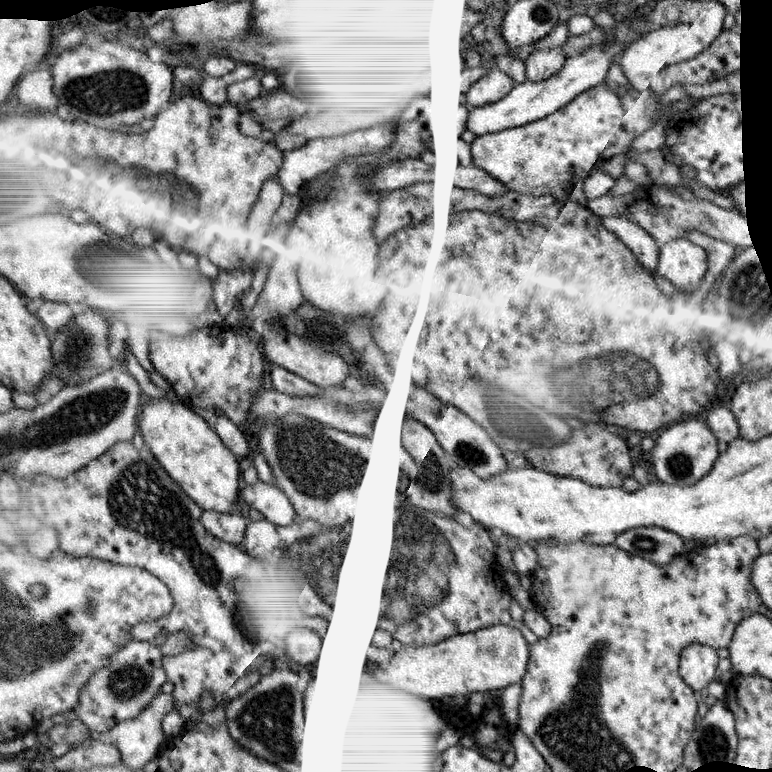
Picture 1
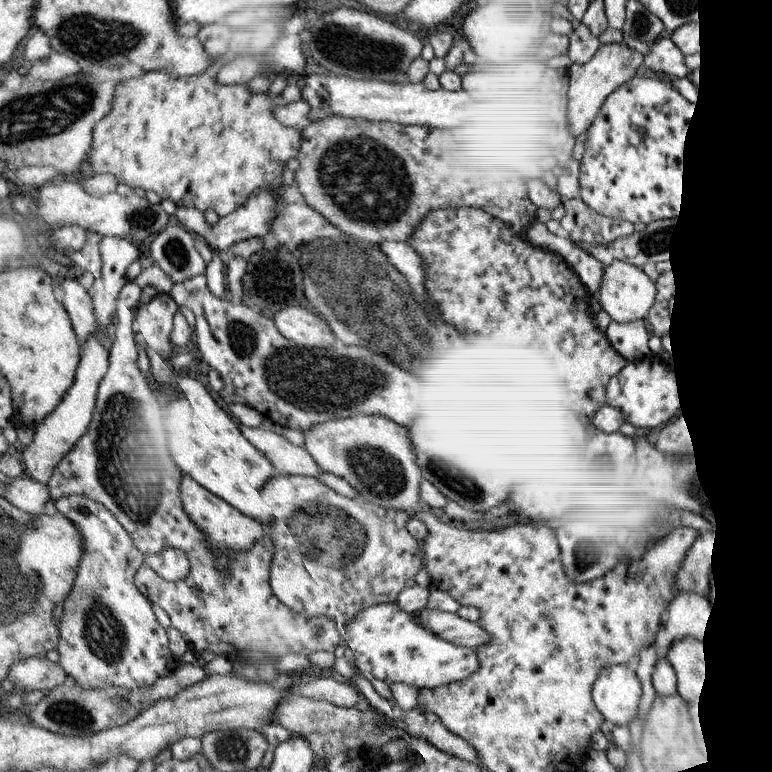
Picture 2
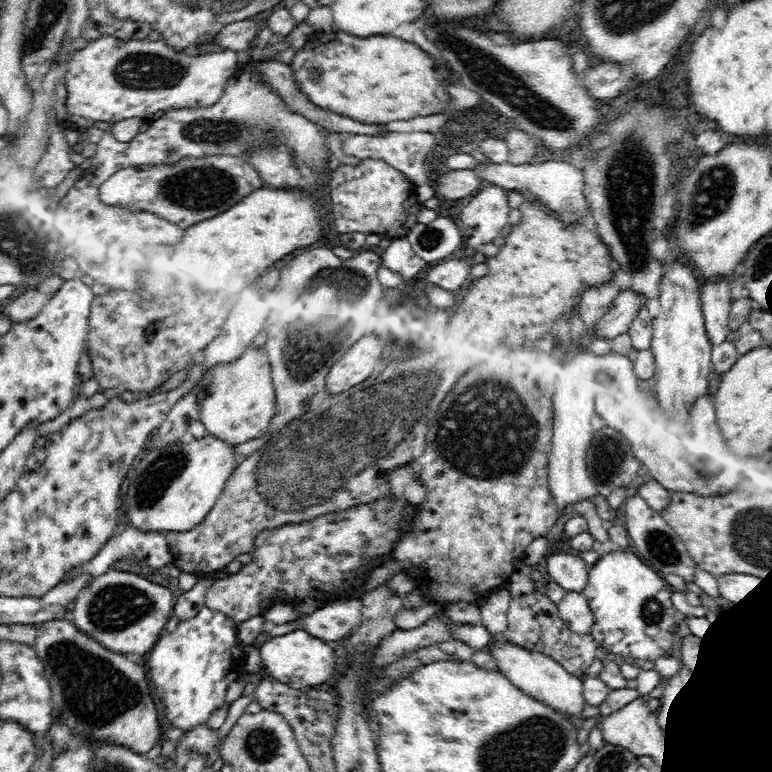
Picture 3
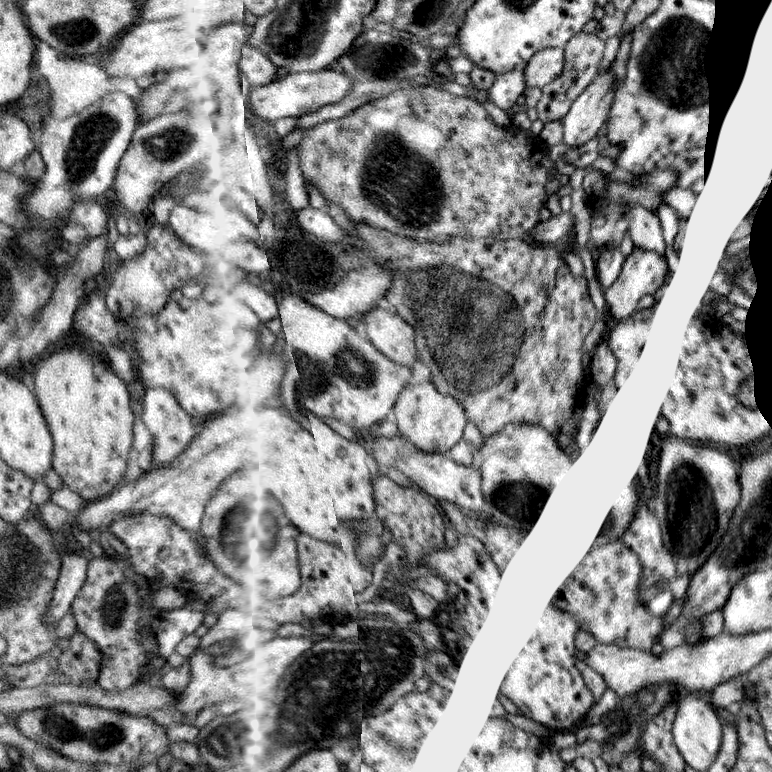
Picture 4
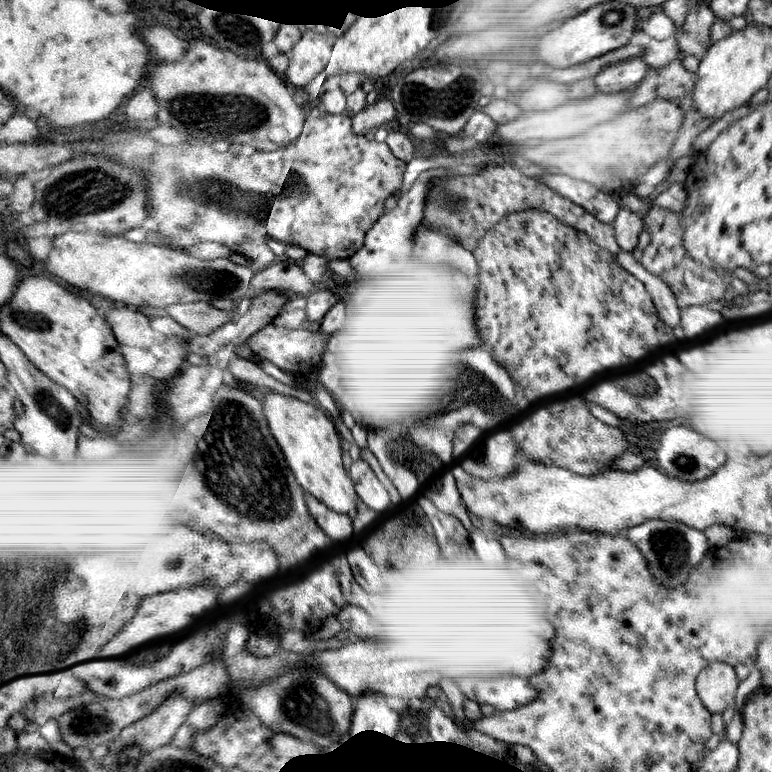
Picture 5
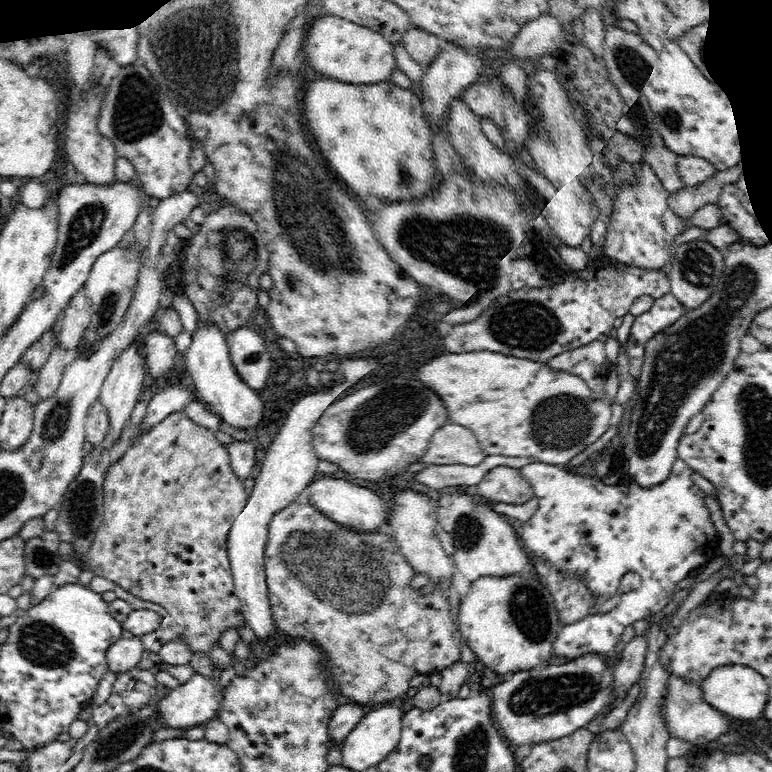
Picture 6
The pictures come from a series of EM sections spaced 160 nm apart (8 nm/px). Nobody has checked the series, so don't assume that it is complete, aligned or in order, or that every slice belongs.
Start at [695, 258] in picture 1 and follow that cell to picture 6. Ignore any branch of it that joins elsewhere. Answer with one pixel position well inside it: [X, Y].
[379, 734]

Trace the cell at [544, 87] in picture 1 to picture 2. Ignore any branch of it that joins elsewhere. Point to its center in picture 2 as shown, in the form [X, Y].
[412, 105]

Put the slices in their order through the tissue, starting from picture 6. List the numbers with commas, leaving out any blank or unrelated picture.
6, 4, 3, 2, 5, 1

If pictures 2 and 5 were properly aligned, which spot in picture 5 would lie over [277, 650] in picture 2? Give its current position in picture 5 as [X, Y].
[350, 618]

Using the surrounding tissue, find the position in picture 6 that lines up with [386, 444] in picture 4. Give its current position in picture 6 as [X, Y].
[453, 467]

